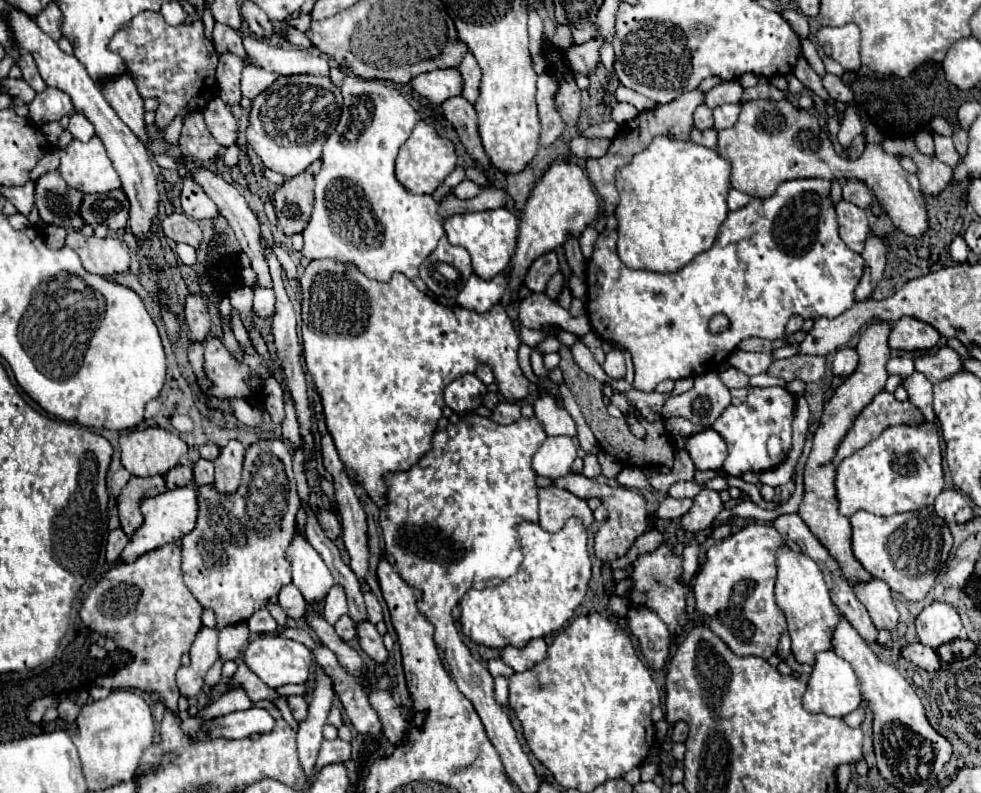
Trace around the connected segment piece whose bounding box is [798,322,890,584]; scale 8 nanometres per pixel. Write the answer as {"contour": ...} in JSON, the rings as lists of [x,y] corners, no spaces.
{"contour":[[[886,322],[872,324],[862,332],[860,342],[856,346],[856,352],[860,356],[858,368],[838,388],[834,388],[832,398],[824,406],[820,428],[816,430],[814,446],[812,446],[812,452],[810,452],[812,458],[808,460],[808,466],[806,466],[806,472],[804,472],[804,498],[802,498],[802,504],[800,504],[800,510],[798,510],[798,516],[802,516],[806,526],[820,540],[820,544],[824,544],[828,548],[828,552],[838,560],[838,564],[842,566],[842,572],[844,572],[844,576],[850,584],[870,580],[872,574],[866,572],[864,566],[856,560],[856,556],[852,552],[850,520],[838,512],[838,498],[836,498],[836,488],[834,488],[834,476],[836,476],[838,466],[834,464],[834,452],[838,450],[838,444],[844,440],[846,432],[850,432],[856,416],[886,386],[886,378],[888,378],[886,362],[888,362],[888,356],[890,356],[888,334],[890,334],[890,324],[886,324]]]}

